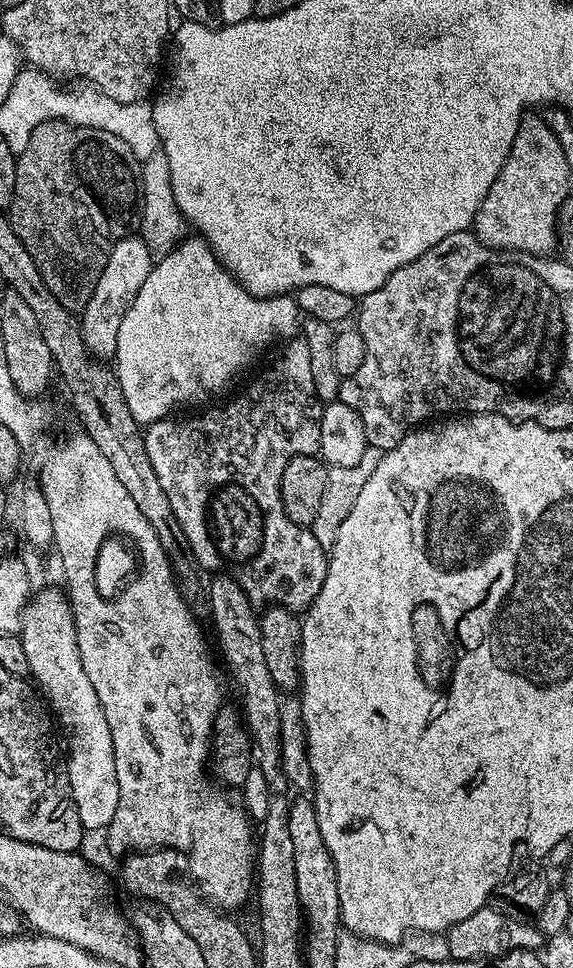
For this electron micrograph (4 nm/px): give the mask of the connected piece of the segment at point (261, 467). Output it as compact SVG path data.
M289 339L281 348L284 349L281 350L280 357L241 396L234 397L229 404L224 404L221 408L212 408L209 412L202 413L201 416L188 416L185 420L176 420L177 418L159 420L147 425L143 429L143 433L150 466L154 466L154 474L158 474L158 483L162 485L162 490L166 490L166 498L170 498L170 506L174 509L174 518L178 518L178 522L182 526L182 534L186 538L193 561L201 569L209 568L209 573L224 573L232 576L238 582L238 586L242 586L246 598L253 606L288 608L291 612L303 614L318 598L318 594L322 590L322 582L326 582L329 553L318 542L318 538L314 538L311 527L295 524L290 522L290 518L286 518L286 510L282 506L280 483L282 482L282 470L286 470L286 466L292 459L296 456L315 456L319 453L324 404L317 398L314 390L314 374L310 374L310 349L306 346L304 339Z

